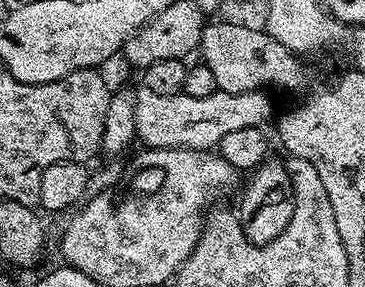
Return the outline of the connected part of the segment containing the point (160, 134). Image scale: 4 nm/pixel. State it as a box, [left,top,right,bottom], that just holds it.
[134,87,272,149]

